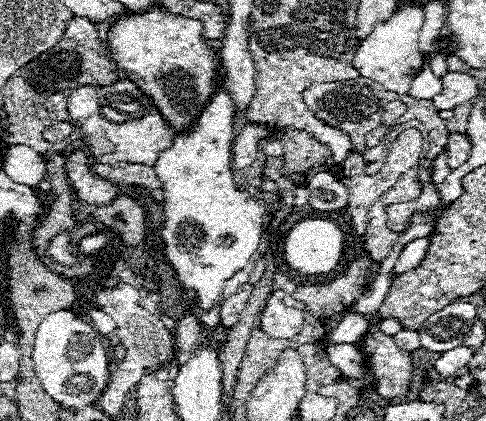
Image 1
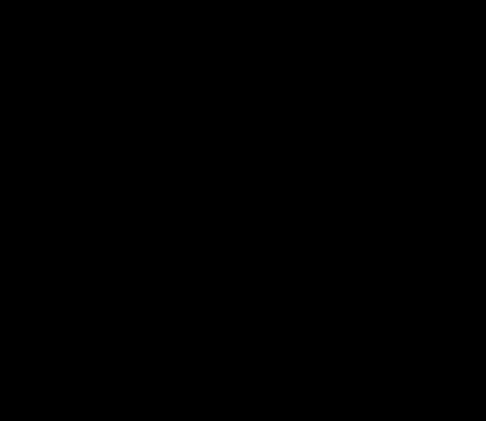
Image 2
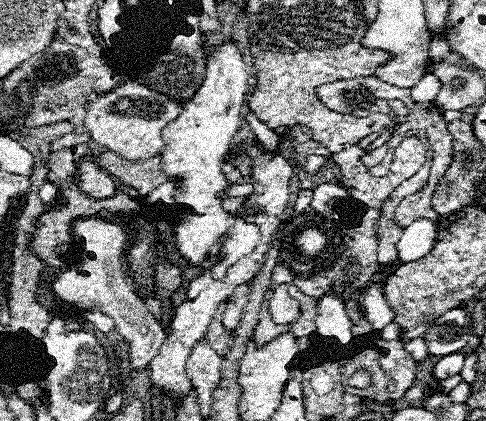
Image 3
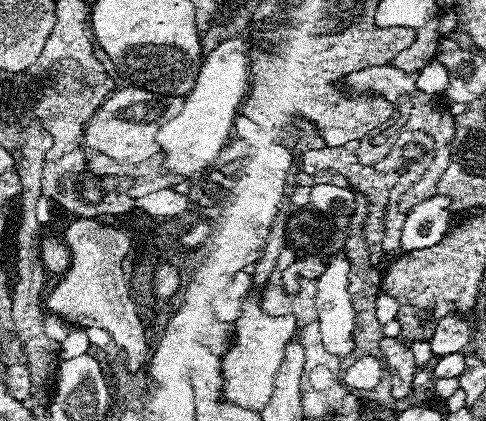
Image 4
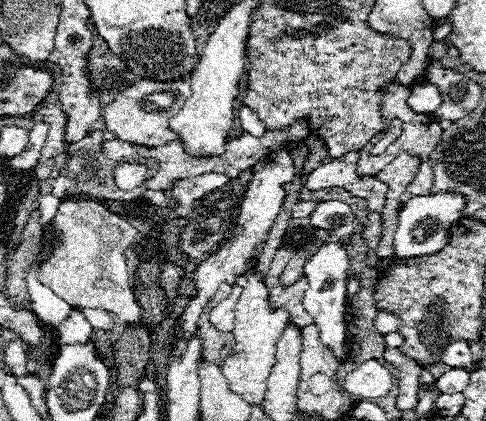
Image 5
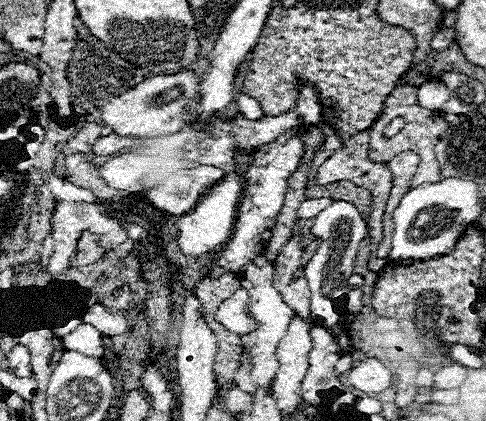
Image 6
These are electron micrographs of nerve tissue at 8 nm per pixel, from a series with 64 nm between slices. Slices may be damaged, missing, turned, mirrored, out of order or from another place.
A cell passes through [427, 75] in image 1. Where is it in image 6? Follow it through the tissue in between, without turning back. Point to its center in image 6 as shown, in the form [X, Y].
[433, 96]

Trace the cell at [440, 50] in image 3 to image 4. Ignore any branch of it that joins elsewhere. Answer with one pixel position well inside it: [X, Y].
[448, 23]

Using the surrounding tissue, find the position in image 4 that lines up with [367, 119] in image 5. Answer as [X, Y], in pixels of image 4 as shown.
[373, 103]

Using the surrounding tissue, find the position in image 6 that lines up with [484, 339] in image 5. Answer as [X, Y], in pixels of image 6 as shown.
[479, 334]

